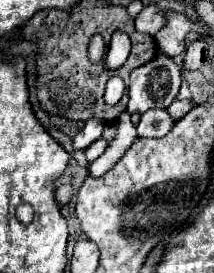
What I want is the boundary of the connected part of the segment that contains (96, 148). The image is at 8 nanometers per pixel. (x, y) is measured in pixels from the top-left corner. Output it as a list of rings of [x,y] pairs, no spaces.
[[[100,137],[96,143],[92,143],[84,153],[86,153],[86,157],[90,159],[90,161],[94,161],[94,159],[98,159],[104,151],[106,151],[106,147],[108,147],[108,141],[104,139],[104,137]]]

